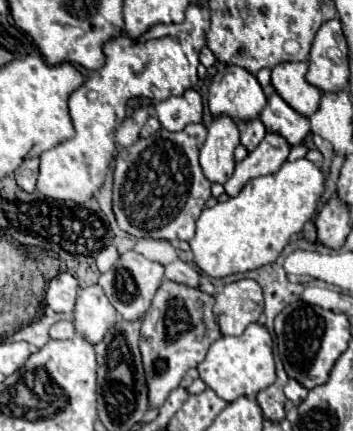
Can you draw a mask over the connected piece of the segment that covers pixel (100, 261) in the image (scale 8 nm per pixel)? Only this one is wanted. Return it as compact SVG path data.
M114 245L106 247L106 249L100 251L100 255L96 257L96 267L98 267L98 271L106 271L106 269L110 269L112 263L114 263L116 259L118 259L118 251L116 251L116 247L114 247Z

